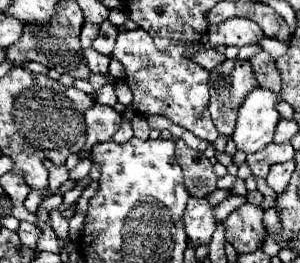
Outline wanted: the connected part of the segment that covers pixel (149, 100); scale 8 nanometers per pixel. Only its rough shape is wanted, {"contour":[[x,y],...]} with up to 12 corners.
{"contour":[[144,29],[118,33],[138,115],[164,115],[212,143],[208,71],[158,51]]}

